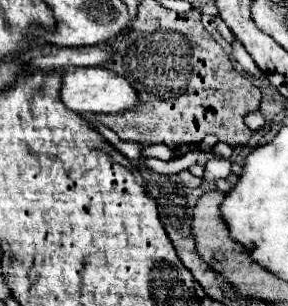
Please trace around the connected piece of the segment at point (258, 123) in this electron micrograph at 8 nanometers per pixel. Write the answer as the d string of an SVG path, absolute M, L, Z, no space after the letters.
M257 110L257 112L251 112L251 114L245 114L245 124L255 132L255 130L259 130L259 128L263 128L263 124L265 124L265 118L263 118L263 114Z

